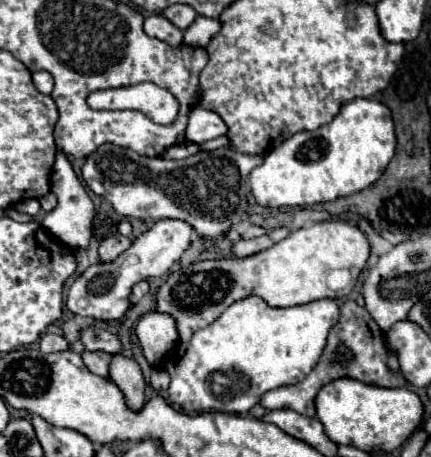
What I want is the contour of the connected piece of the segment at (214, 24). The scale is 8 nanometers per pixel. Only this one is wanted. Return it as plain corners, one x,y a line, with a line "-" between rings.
197,16
193,24
183,30
183,42
189,46
205,46
219,32
219,20

